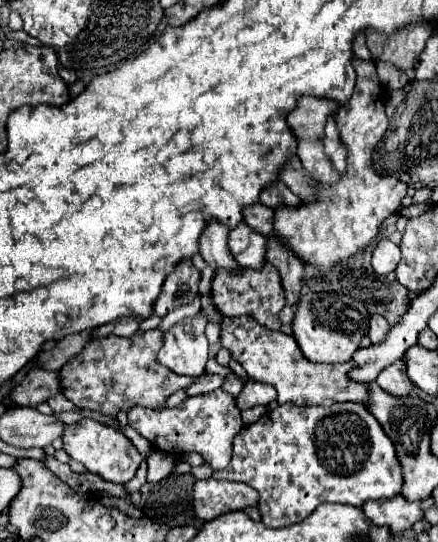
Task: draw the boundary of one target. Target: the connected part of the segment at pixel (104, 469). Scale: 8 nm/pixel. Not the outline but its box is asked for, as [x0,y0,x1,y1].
[62,419,142,485]

